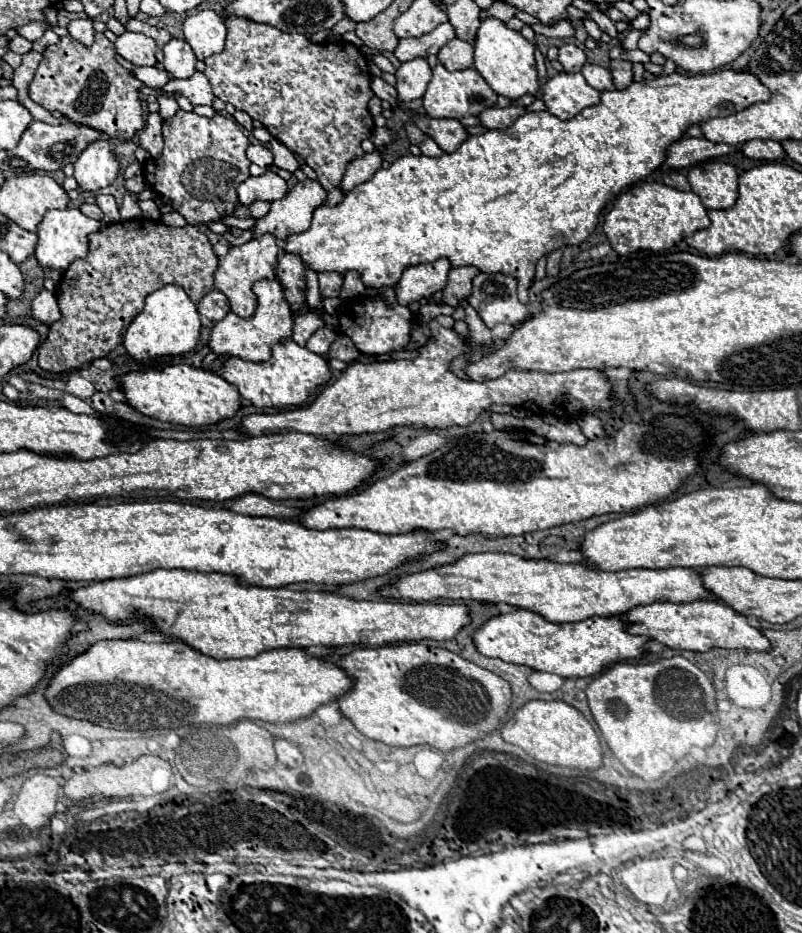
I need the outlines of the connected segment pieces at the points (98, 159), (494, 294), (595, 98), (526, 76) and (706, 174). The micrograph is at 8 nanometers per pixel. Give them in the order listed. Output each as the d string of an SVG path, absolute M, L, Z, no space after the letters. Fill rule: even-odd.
M97 140L89 144L73 166L75 180L83 192L97 192L113 184L119 174L119 162L111 154L107 140Z
M477 274L467 302L479 312L487 328L495 324L521 324L531 314L517 300L517 278L505 274Z
M581 72L555 74L543 86L543 102L559 120L569 120L583 108L599 104L599 100L601 92L591 88Z
M485 20L479 26L475 38L475 70L485 78L485 82L501 96L509 100L517 100L525 94L537 94L537 64L533 56L535 48L529 40L525 40L519 32L509 30L501 20Z
M703 162L689 168L687 180L707 210L727 210L737 200L737 170L725 162Z

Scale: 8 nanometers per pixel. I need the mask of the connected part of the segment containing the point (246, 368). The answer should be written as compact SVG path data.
M289 338L275 344L271 360L255 364L255 362L245 362L241 358L227 358L219 374L239 390L243 400L253 402L253 406L285 408L307 402L309 396L331 378L331 368L327 356L315 354Z

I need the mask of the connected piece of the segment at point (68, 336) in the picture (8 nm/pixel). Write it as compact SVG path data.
M137 218L137 220L107 224L101 230L89 234L87 238L89 238L87 256L75 260L67 268L67 272L61 274L61 280L57 286L59 290L55 290L61 318L49 326L47 340L39 346L39 356L37 356L39 366L51 374L69 374L97 358L107 358L109 352L121 344L127 326L143 310L145 298L151 292L167 284L177 284L187 292L187 296L193 302L199 302L205 294L213 290L217 256L213 254L207 234L199 226L187 224L183 228L173 228L173 226L165 226L159 220L153 222L153 220Z

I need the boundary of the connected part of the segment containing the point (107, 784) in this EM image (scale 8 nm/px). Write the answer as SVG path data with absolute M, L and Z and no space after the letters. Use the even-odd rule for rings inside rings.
M141 756L131 764L125 764L121 768L113 764L105 764L91 770L79 770L71 780L65 782L63 792L69 800L85 800L93 796L105 796L105 798L127 798L127 796L155 796L173 786L173 768L169 762L165 762L159 756Z

